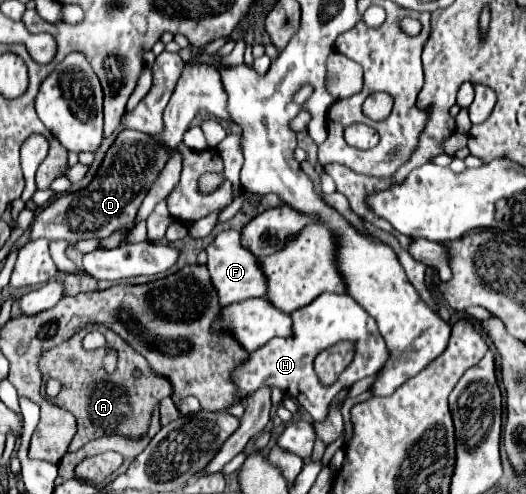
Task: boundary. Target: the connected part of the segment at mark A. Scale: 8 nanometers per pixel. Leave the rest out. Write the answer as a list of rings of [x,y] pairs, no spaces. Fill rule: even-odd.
[[[92,324],[92,326],[76,332],[68,342],[48,350],[44,354],[44,358],[40,360],[40,370],[42,370],[44,380],[56,378],[62,382],[62,390],[56,398],[52,398],[52,402],[56,402],[62,408],[68,408],[76,416],[78,434],[70,442],[70,450],[78,450],[78,448],[82,448],[82,444],[108,436],[108,434],[126,434],[132,438],[140,438],[148,428],[154,406],[162,398],[172,396],[170,382],[164,376],[154,374],[150,364],[138,352],[134,352],[118,334],[114,334],[112,330],[108,330],[106,326],[100,326],[100,324],[98,326]],[[92,330],[102,332],[106,336],[108,344],[112,348],[116,348],[118,368],[114,374],[106,374],[102,368],[102,356],[106,352],[106,348],[98,348],[92,352],[82,348],[84,336]],[[134,368],[138,368],[142,372],[138,378],[132,376]]]

